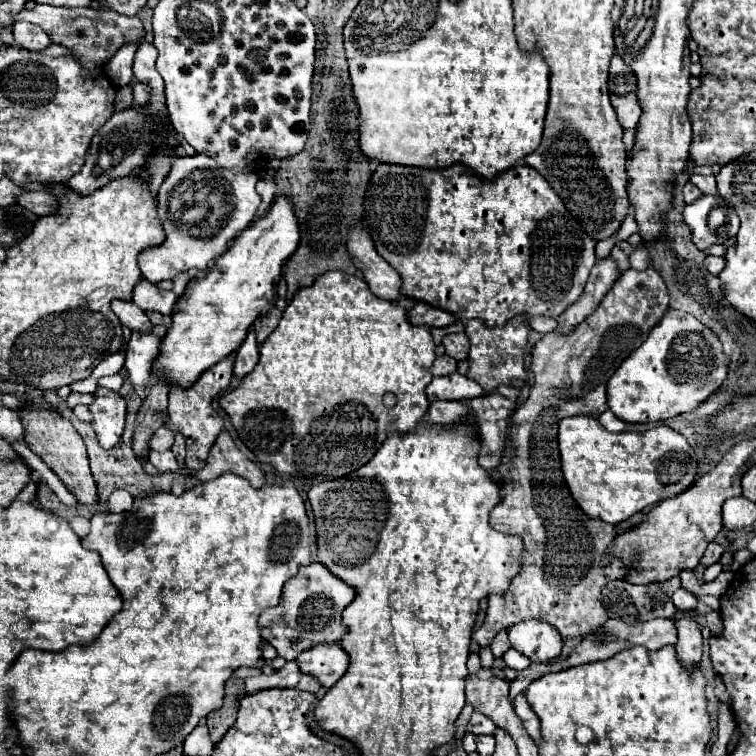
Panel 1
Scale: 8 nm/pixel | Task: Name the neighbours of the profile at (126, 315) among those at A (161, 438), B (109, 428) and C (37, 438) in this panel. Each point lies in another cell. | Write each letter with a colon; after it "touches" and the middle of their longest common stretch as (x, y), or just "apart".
A: apart
B: apart
C: apart

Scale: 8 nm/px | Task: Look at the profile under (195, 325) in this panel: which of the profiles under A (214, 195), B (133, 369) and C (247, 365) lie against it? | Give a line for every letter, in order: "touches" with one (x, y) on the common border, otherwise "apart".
A: touches (230, 241)
B: touches (159, 350)
C: touches (243, 340)

